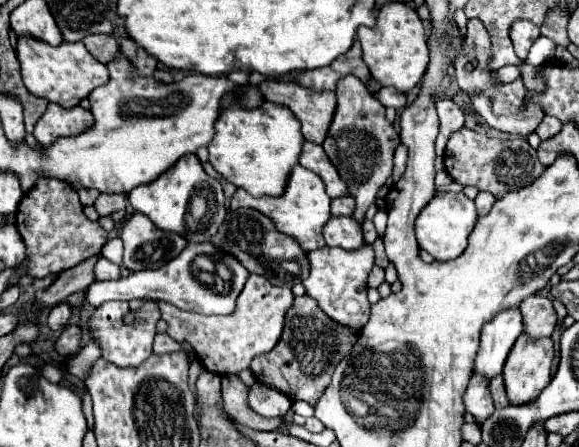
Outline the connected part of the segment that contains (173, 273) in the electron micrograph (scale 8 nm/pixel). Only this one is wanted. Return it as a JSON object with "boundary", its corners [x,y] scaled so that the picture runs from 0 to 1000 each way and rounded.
{"boundary":[[[344,544],[344,548],[323,548],[316,557],[316,566],[309,575],[302,575],[299,584],[278,593],[275,602],[268,606],[237,606],[237,611],[226,611],[223,620],[216,624],[202,624],[202,629],[171,629],[171,633],[161,633],[154,647],[150,647],[150,673],[164,687],[178,682],[181,673],[192,673],[192,669],[209,669],[209,673],[226,673],[226,669],[261,669],[261,673],[285,673],[285,678],[295,678],[316,696],[333,696],[333,700],[351,700],[351,705],[396,705],[402,700],[406,691],[406,669],[413,664],[427,620],[430,620],[430,606],[413,588],[399,588],[399,606],[402,606],[402,651],[396,651],[396,660],[378,660],[378,655],[368,655],[361,642],[347,638],[340,624],[333,624],[330,615],[330,588],[340,570],[371,570],[371,557],[364,544]]]}

